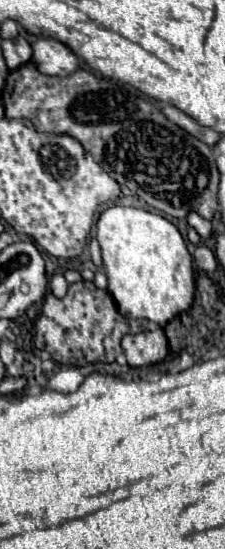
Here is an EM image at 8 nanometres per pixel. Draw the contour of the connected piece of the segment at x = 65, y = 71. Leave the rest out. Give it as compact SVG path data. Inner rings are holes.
M39 38L33 44L33 56L29 62L35 64L41 74L59 78L65 78L79 68L77 56L67 46L51 38Z

